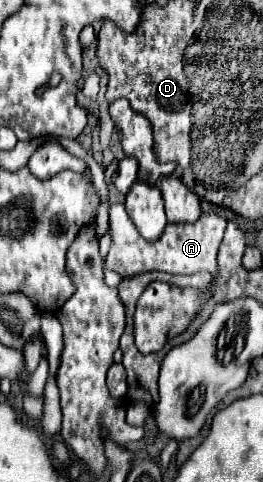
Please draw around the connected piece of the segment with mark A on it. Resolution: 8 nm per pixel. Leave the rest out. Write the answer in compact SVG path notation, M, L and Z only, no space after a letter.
M123 204L111 206L109 210L111 220L109 220L109 228L111 228L111 236L113 236L113 244L111 250L105 258L105 268L121 274L121 276L137 276L143 272L169 272L169 274L195 274L195 272L209 272L212 275L212 285L214 286L219 278L217 264L217 248L221 244L221 236L225 232L227 226L227 218L213 214L213 212L205 212L201 214L201 218L193 224L167 224L163 236L155 242L147 242L145 238L141 238L141 234L135 230L133 222L129 220Z

